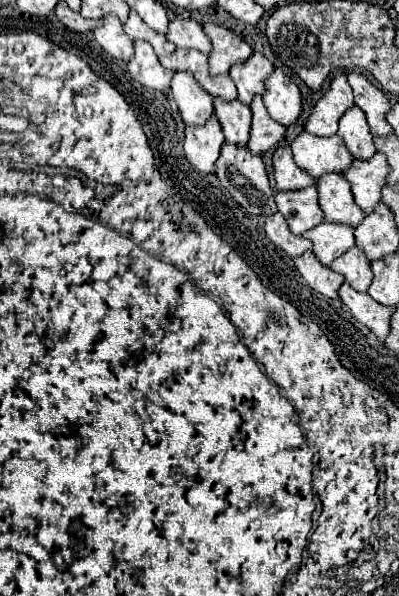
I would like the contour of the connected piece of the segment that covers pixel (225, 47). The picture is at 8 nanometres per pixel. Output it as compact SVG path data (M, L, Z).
M203 24L203 28L213 42L213 50L209 54L211 74L225 74L229 72L233 62L243 62L251 56L253 48L243 38L239 38L233 30L221 24Z

